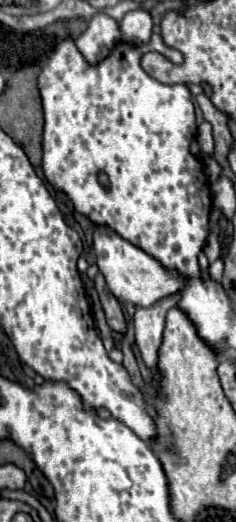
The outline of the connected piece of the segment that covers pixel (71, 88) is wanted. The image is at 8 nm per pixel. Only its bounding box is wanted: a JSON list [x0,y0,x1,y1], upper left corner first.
[39,34,213,278]

